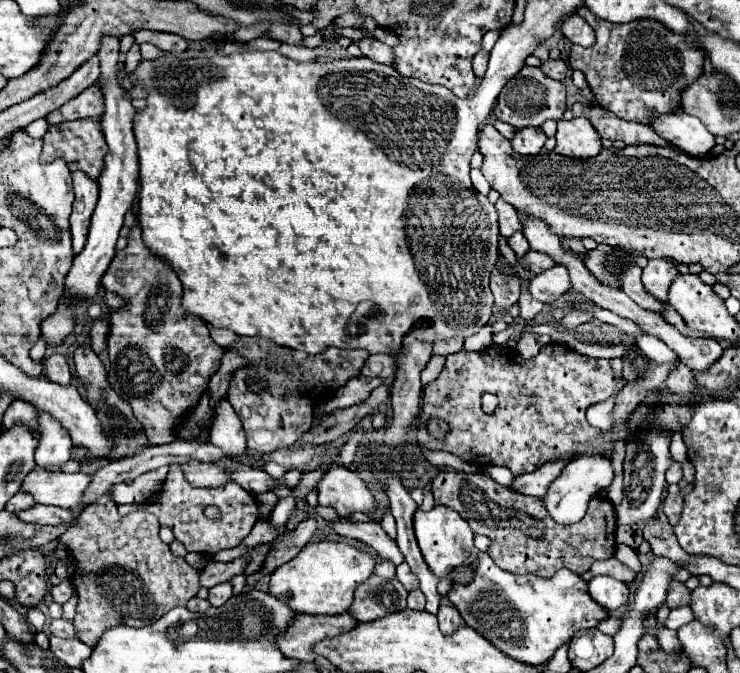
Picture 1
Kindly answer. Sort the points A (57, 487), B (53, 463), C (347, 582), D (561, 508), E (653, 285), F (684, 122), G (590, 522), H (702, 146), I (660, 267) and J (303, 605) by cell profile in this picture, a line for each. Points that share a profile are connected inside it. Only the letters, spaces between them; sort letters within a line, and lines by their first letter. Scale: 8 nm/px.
A
B
C J
D
E I
F H
G

